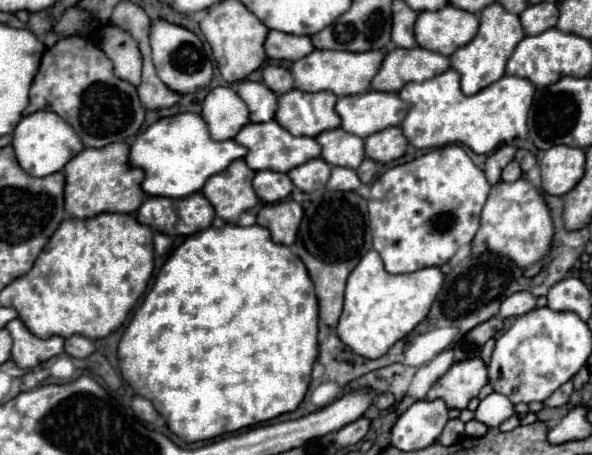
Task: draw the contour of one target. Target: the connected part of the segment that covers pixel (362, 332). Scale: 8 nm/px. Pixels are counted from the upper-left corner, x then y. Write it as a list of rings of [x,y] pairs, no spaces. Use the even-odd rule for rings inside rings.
[[[374,249],[368,251],[346,283],[344,311],[336,327],[340,341],[366,359],[382,357],[396,341],[404,339],[418,323],[426,319],[442,283],[444,273],[440,267],[426,267],[406,275],[390,275],[384,269],[380,255]]]

